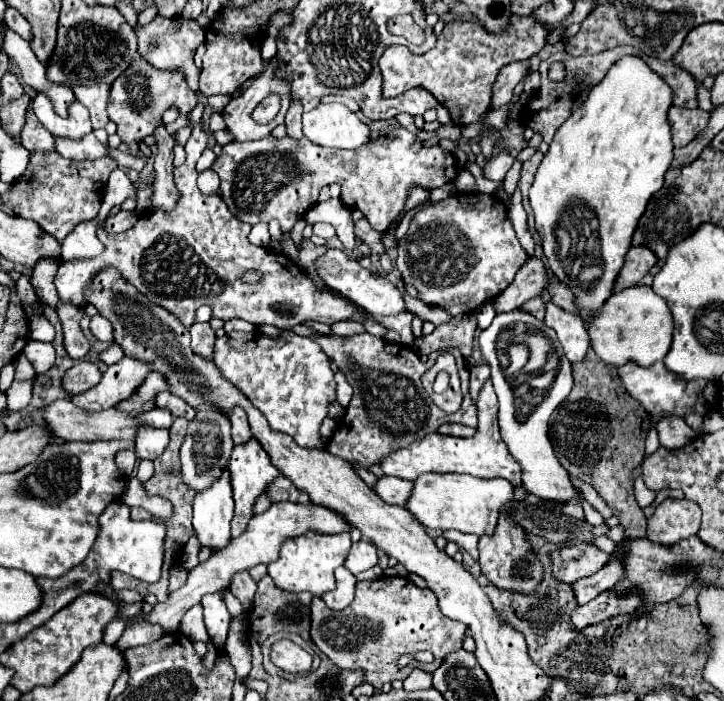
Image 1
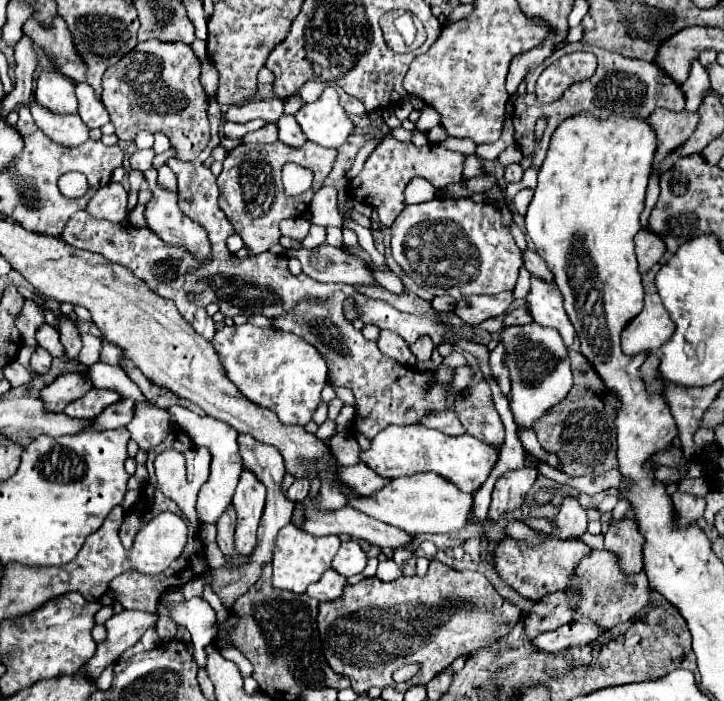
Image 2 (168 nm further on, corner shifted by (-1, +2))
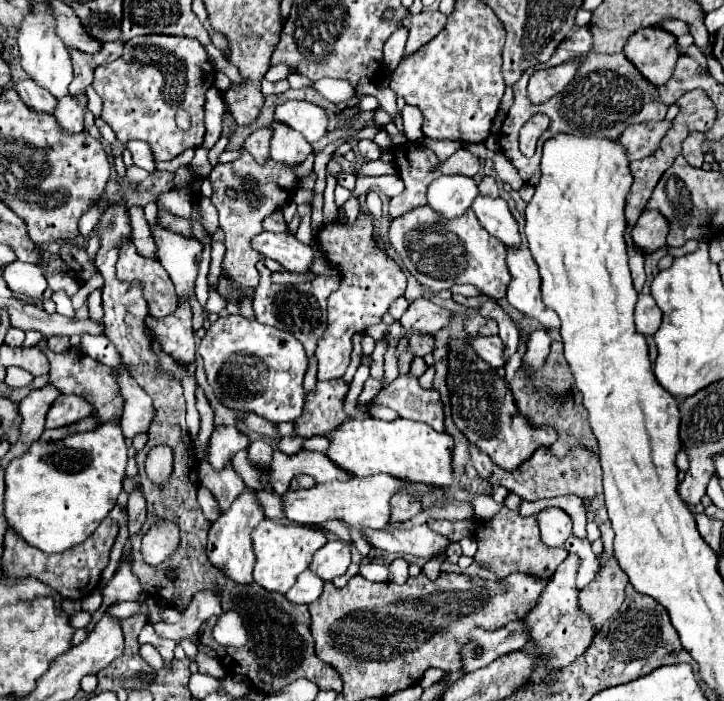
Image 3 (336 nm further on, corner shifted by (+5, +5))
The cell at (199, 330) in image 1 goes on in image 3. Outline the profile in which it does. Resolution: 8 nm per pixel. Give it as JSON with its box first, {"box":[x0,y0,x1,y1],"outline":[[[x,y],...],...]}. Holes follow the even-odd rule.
{"box":[144,202,202,300],"outline":[[[156,202],[146,204],[144,214],[146,220],[152,226],[152,236],[158,246],[158,258],[164,270],[170,274],[176,294],[180,300],[186,300],[190,294],[194,294],[194,280],[198,274],[198,260],[202,252],[202,244],[192,238],[184,238],[182,234],[164,230],[156,224]]]}

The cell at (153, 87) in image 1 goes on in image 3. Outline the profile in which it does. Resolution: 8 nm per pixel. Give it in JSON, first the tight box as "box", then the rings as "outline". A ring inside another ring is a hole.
{"box":[92,36,216,160],"outline":[[[138,36],[132,38],[124,44],[124,54],[116,62],[108,66],[98,66],[94,72],[94,82],[92,88],[100,94],[104,108],[102,108],[102,120],[110,124],[110,128],[116,132],[116,138],[126,144],[130,140],[142,140],[148,142],[154,154],[154,160],[172,160],[178,154],[182,154],[188,148],[200,148],[204,142],[204,94],[212,86],[216,76],[216,70],[204,50],[204,46],[186,36]],[[168,50],[168,52],[164,52]],[[164,54],[168,64],[162,64]],[[176,110],[186,110],[192,118],[192,128],[190,130],[180,130],[174,122]]]}

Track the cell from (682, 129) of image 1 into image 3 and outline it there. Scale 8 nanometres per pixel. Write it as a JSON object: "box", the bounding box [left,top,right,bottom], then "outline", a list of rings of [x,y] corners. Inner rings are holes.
{"box":[618,120,670,160],"outline":[[[666,120],[646,122],[640,126],[628,126],[628,130],[622,132],[618,142],[626,148],[628,160],[642,160],[648,154],[652,154],[652,150],[656,150],[660,138],[664,138],[664,134],[668,132],[668,126],[670,122]]]}

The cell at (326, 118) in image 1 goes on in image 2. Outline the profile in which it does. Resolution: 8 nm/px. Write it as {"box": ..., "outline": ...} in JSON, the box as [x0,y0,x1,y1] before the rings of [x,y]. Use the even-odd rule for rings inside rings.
{"box":[296,87,354,147],"outline":[[[326,87],[322,97],[314,103],[306,103],[298,113],[296,121],[302,127],[306,139],[322,147],[340,147],[354,131],[354,123],[340,105],[340,95],[334,87]]]}

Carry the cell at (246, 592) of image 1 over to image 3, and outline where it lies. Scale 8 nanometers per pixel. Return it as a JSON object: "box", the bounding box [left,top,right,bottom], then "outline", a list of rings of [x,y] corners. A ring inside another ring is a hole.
{"box":[200,462,246,512],"outline":[[[208,462],[200,464],[200,484],[214,494],[222,512],[226,512],[226,508],[246,490],[242,478],[234,472],[232,466],[214,470]]]}

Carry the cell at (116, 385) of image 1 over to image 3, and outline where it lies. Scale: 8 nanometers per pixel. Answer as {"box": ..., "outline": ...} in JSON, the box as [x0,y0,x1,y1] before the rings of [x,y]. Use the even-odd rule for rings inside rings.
{"box":[46,396,92,428],"outline":[[[58,396],[48,414],[46,414],[46,428],[62,428],[62,426],[70,426],[86,416],[90,416],[92,406],[88,406],[88,402],[84,402],[84,398],[80,396]]]}

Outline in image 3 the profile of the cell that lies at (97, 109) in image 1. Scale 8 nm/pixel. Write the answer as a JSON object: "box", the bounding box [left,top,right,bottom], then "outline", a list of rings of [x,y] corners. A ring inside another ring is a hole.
{"box":[54,96,86,134],"outline":[[[64,96],[58,100],[54,108],[54,118],[58,126],[68,134],[78,134],[84,130],[84,110],[86,110],[86,96],[80,98]]]}

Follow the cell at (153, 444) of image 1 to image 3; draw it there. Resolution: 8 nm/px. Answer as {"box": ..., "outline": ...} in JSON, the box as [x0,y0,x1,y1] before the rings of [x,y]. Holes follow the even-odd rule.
{"box":[118,360,154,438],"outline":[[[120,360],[120,366],[118,366],[118,386],[120,386],[120,392],[126,398],[120,426],[122,426],[122,432],[124,432],[126,438],[134,438],[136,434],[146,432],[150,428],[152,418],[154,418],[152,402],[150,402],[148,394],[128,374],[122,360]]]}

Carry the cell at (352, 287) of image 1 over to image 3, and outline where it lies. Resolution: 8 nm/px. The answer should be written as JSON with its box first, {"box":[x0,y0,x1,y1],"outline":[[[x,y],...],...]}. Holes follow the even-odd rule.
{"box":[250,232,312,272],"outline":[[[260,232],[252,238],[250,244],[258,254],[276,260],[288,272],[308,272],[308,266],[312,262],[312,248],[298,242],[290,234]]]}

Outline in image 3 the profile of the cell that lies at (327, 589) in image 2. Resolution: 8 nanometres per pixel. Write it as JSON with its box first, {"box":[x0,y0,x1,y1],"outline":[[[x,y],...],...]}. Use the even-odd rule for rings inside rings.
{"box":[284,570,322,604],"outline":[[[306,570],[304,574],[298,576],[296,584],[284,594],[286,600],[290,600],[292,604],[310,604],[312,600],[316,600],[320,596],[322,590],[322,580],[316,578],[310,570]]]}

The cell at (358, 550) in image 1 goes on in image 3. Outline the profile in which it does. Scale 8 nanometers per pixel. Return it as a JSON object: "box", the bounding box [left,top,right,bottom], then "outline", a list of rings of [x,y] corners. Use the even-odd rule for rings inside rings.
{"box":[308,540,350,580],"outline":[[[336,540],[336,542],[324,544],[314,554],[308,568],[322,580],[332,580],[336,576],[342,576],[348,566],[350,566],[350,546]]]}

